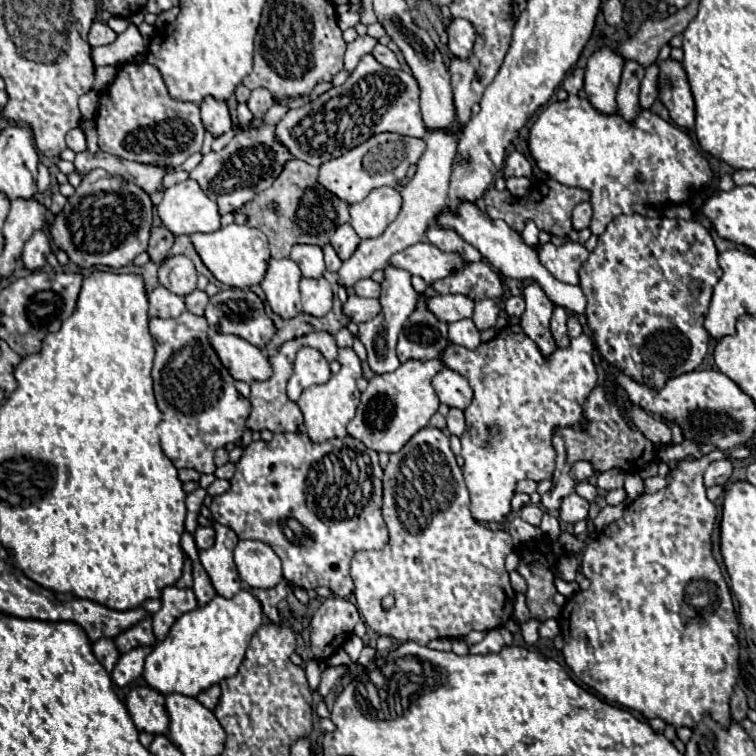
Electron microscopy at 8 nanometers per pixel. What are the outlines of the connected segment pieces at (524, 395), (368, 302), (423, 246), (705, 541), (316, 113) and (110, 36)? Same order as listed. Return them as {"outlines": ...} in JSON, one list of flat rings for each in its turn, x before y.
{"outlines":[[[507,324,493,340,483,342,477,350,467,350,455,344,449,344,445,348,445,352,441,354,443,364,461,374,473,388,473,402,465,410,467,430,461,436,461,456,465,460,463,476,471,496,471,514,477,522,503,522,511,510,511,498,519,480,551,480,555,470,555,450,551,444,553,428,559,426,559,422,563,422,563,426,581,422,581,406,599,378,593,354,595,350,591,338,587,334,581,334,579,338,571,340,567,348,557,348,555,354,545,360,535,342,531,342,531,338,523,334,523,328,519,324]],[[349,292,349,298,343,304,343,314,355,324,371,320,377,312,379,312,379,300,375,300,375,298,359,298,353,292]],[[417,242,407,250,393,254,389,260,393,266,405,268,407,272,421,276,427,284,435,280,447,278,467,266,461,254,457,252,441,252,437,246,429,242]],[[715,450,715,452,711,452,711,454,707,454,707,456,699,458,699,460,681,460,681,462,671,470,671,484,669,484,667,488,663,488,663,490,659,490,659,492,655,492,655,494,641,494,639,498,635,498,635,500,625,508,623,516,621,516,617,522,611,522,605,530,601,530,601,532,597,534,597,538,595,538,595,540,591,540,591,542,587,544,585,554,583,554,583,562,581,562,581,572,591,580,591,586,589,586,587,590,583,590,583,592,577,592,577,594,579,594,579,600,577,600,577,594,573,594,571,598,567,598,567,602,565,602,565,606,561,608,561,614,559,614,559,618,557,618,557,622,559,622,559,626,561,626,561,634,563,634,563,638,565,638,563,658,565,658,565,662,569,664,571,672,573,672,581,682,585,682,589,688,593,688,595,692,599,692,599,694,601,694,603,698,607,698,609,702,617,702,617,704,621,704,621,706,625,706,625,708,637,710,637,712,641,712,645,718,655,718,655,716,659,716,659,718,663,718,667,724,673,724,675,728,679,728,679,726,689,726,689,728,693,728,693,726,695,726,695,722,699,722,699,718,701,718,705,712,709,712,709,714,711,714,717,722,721,722,723,726,729,726,729,720,731,720,731,716,729,716,729,698,731,698,731,692,734,691,734,687,737,684,740,673,740,647,739,642,737,642,739,622,737,622,737,616,735,616,735,610,733,610,733,602,731,602,729,588,727,588,727,584,725,584,725,580,723,580,723,574,721,574,721,570,719,570,719,564,717,564,717,562,715,562,715,558,711,556,711,532,713,532,713,526,715,526,717,508,715,508,715,504,713,504,711,500,707,500,707,496,705,496,705,484,703,484,703,472,705,472,705,468,709,466,709,462,720,460,721,458,730,458,732,461,736,461,735,458,727,456,720,450]],[[367,54,359,60,357,68,343,86,327,90,303,108,289,110,277,124,279,142,283,142,295,158,311,166,321,166,343,156,347,150,363,144,379,132,425,138,429,130,421,116,419,94,419,84,411,72,379,66,379,62]],[[95,20,95,22,91,24,91,30,89,30,89,34,87,34,87,42,89,42,91,46,111,44,115,38,117,38,117,34,115,34,105,22,99,22,99,20]]]}

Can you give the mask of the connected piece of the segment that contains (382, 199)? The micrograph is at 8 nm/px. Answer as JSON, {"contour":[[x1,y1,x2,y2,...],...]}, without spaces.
{"contour":[[375,188,363,202,351,206,351,226,361,238,375,238,397,218,401,194,395,188]]}

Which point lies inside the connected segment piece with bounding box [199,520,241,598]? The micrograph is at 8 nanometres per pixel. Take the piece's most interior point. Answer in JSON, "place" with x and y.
{"place":[218,561]}

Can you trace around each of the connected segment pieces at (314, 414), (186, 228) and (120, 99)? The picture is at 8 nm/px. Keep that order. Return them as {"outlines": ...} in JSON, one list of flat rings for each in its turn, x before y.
{"outlines":[[[339,348,337,360,341,362,341,370,337,374,333,374,329,378,329,382,303,390,301,398,297,400,297,404,305,416,307,432,313,442,325,442,329,438,347,436,345,426,355,416,355,408,359,404,359,390,355,386,355,380,361,376,361,360,353,348]],[[191,178,167,188,157,212,173,234,215,232,221,228,217,202,213,202]],[[127,62,119,66,113,84,101,92,95,124,103,152,171,168,181,166,193,152,199,152,205,136,199,106,171,98,161,72,149,62]]]}

